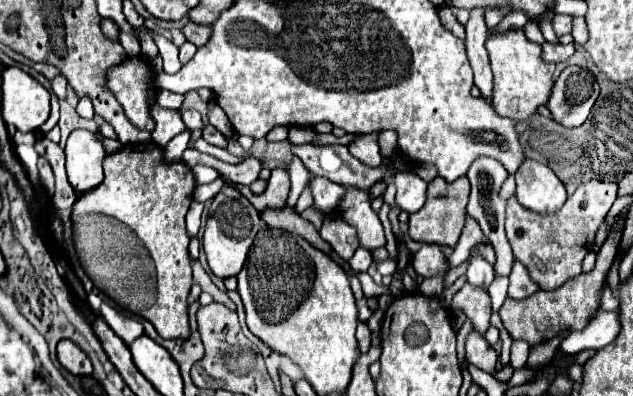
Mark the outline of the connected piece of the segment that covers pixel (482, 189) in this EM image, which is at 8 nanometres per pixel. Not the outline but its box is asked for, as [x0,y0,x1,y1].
[467,157,515,275]

